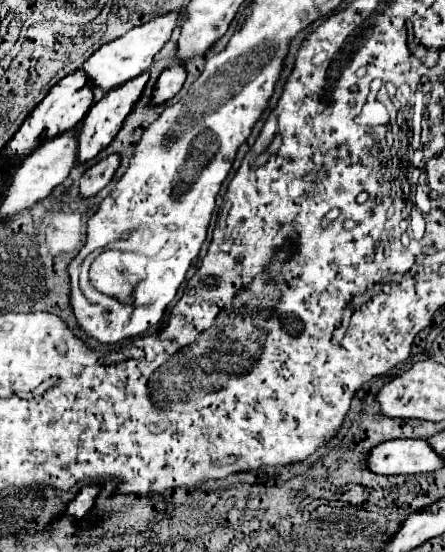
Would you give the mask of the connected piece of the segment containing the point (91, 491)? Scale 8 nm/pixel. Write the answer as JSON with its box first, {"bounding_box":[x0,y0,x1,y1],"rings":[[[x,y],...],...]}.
{"bounding_box":[64,486,100,522],"rings":[[[84,486],[82,492],[80,492],[80,494],[66,506],[64,514],[74,516],[76,522],[84,520],[84,516],[90,512],[90,508],[92,508],[94,498],[98,496],[98,492],[100,492],[100,488],[96,488],[96,486]]]}

